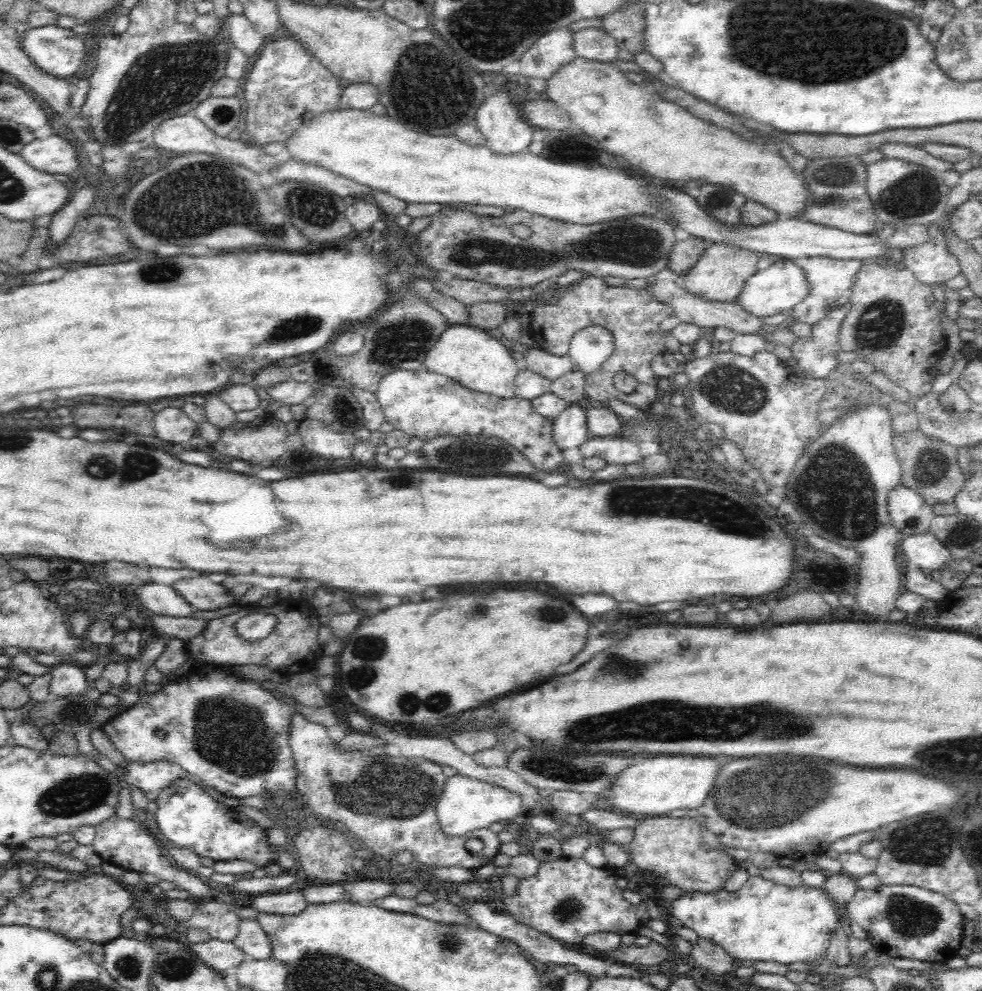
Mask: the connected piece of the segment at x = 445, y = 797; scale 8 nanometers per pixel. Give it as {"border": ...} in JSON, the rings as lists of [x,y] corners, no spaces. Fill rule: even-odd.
{"border":[[[457,774],[444,782],[435,810],[441,832],[447,838],[462,838],[472,832],[488,829],[494,823],[502,824],[502,821],[514,819],[514,816],[521,813],[521,796],[504,787]]]}

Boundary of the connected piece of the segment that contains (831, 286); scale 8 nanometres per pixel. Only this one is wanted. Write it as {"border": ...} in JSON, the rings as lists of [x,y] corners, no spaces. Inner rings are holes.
{"border":[[[828,257],[801,258],[794,262],[802,270],[805,270],[806,282],[808,283],[808,294],[802,298],[802,302],[798,302],[788,316],[793,318],[793,322],[801,322],[810,326],[818,326],[820,321],[824,321],[829,316],[829,312],[840,308],[836,300],[843,294],[849,294],[853,283],[852,278],[857,274],[861,260],[838,260]]]}

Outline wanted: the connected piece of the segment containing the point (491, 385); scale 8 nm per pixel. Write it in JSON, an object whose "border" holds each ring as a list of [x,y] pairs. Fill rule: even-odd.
{"border":[[[470,324],[451,325],[441,334],[439,340],[426,352],[423,367],[467,386],[472,390],[494,394],[502,399],[515,396],[515,380],[521,363],[511,356],[500,337],[491,331],[484,331]]]}

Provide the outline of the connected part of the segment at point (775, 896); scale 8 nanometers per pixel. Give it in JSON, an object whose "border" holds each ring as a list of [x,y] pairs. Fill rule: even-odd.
{"border":[[[760,876],[748,878],[746,884],[736,892],[723,889],[708,893],[683,892],[671,904],[674,918],[678,918],[684,927],[696,932],[700,938],[721,946],[736,962],[775,962],[788,967],[798,962],[819,960],[829,945],[834,928],[841,921],[836,914],[837,904],[819,889],[806,886],[788,888],[773,884]]]}

